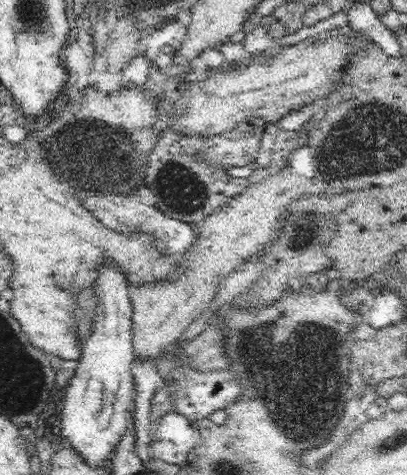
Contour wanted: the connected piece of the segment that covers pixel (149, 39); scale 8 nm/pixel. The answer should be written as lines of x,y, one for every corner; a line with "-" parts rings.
168,20
161,28
144,33
137,45
137,55
147,57
151,64
165,71
173,63
186,30
179,20

